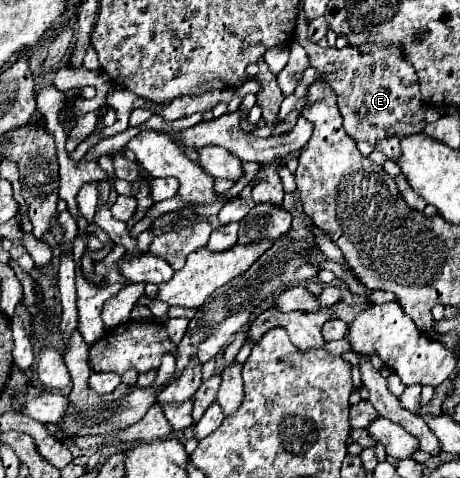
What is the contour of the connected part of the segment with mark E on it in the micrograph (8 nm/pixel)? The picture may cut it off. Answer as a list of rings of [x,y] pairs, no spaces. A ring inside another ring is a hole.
[[[297,20],[294,38],[304,47],[310,57],[310,67],[326,77],[330,87],[338,95],[338,107],[344,117],[344,129],[354,141],[368,141],[374,149],[382,151],[390,159],[400,157],[400,139],[424,131],[424,101],[418,87],[418,75],[404,59],[400,47],[376,47],[364,43],[360,47],[321,48],[308,39],[308,22]]]

